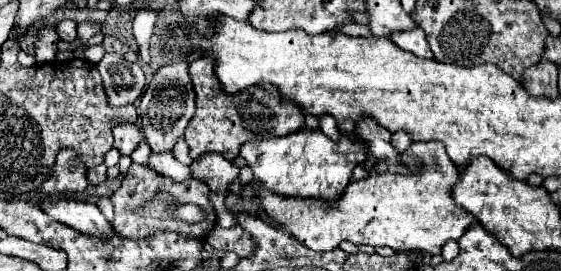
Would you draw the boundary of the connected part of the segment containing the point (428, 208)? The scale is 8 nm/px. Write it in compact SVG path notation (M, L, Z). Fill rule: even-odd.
M414 142L408 154L418 156L420 160L432 160L436 164L430 166L426 162L418 174L408 176L390 172L382 172L378 176L370 174L366 180L350 182L338 202L320 202L316 198L278 198L278 194L262 190L258 180L252 180L248 186L242 186L240 212L258 216L258 208L252 202L258 196L258 206L262 206L286 234L316 252L334 250L342 240L348 240L356 246L390 246L396 252L414 248L428 254L440 254L446 240L458 240L476 220L452 202L450 186L458 180L458 168L450 162L442 142Z

